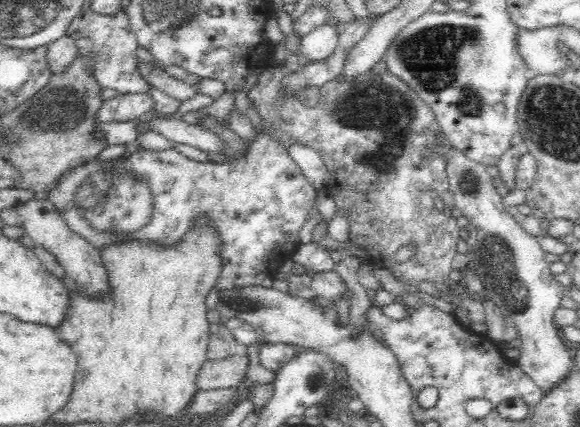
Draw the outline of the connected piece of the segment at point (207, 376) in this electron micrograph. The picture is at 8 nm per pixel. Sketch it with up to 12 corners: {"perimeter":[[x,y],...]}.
{"perimeter":[[243,352],[207,359],[197,389],[236,388],[250,358]]}

